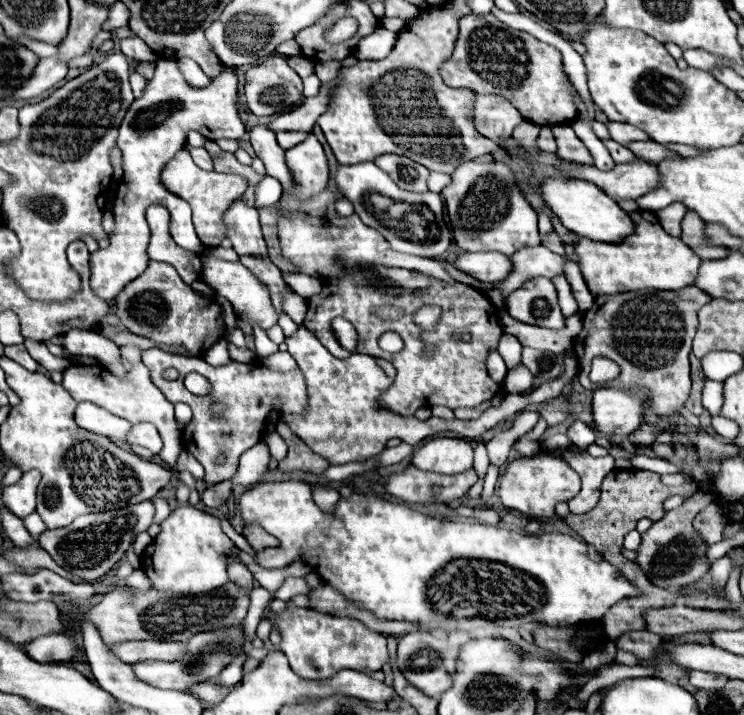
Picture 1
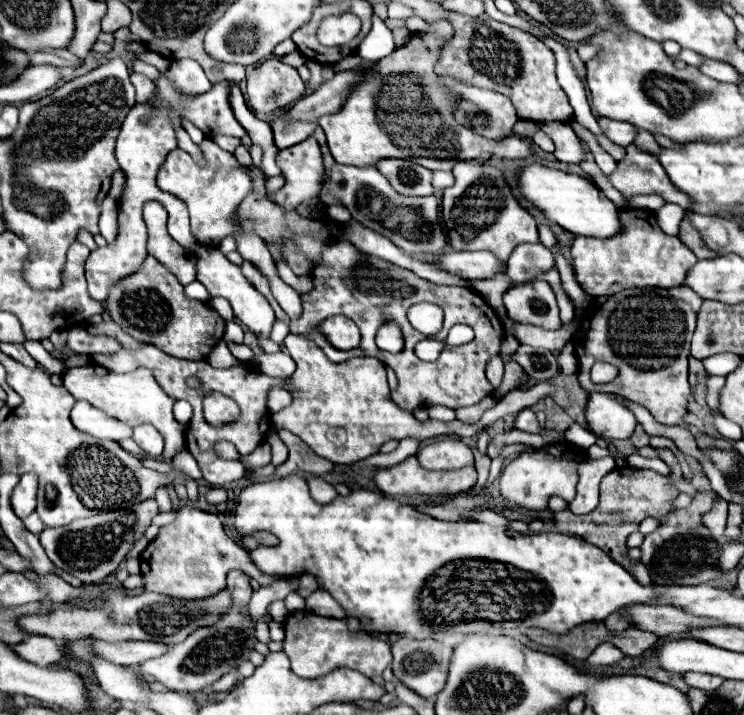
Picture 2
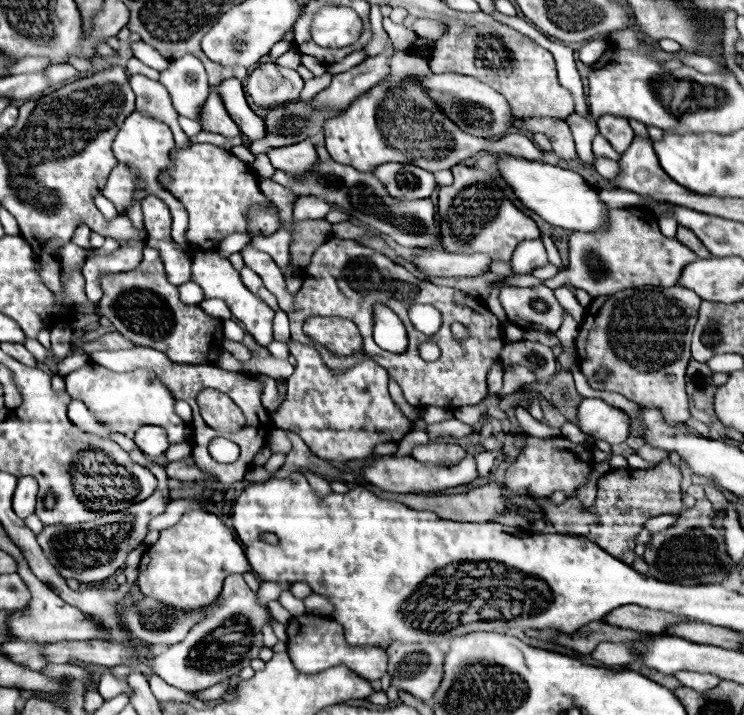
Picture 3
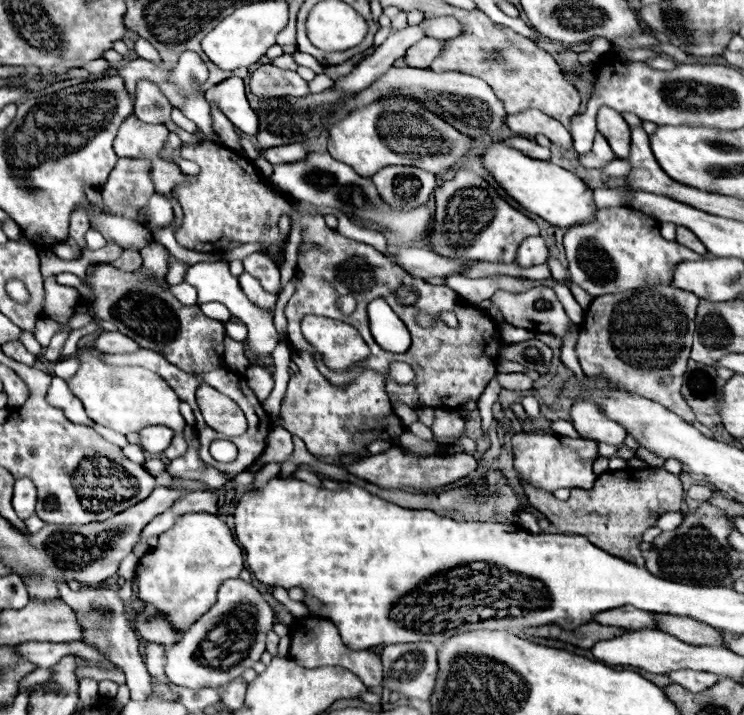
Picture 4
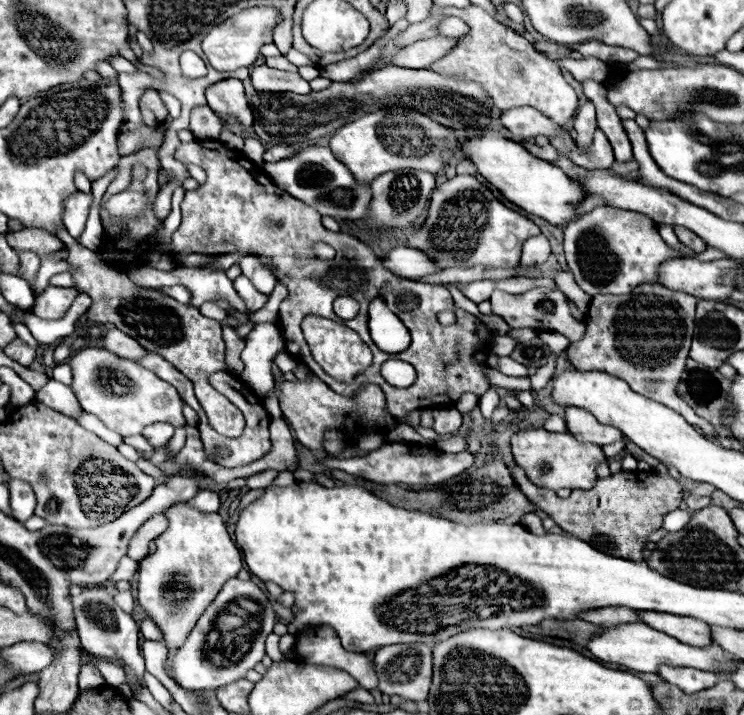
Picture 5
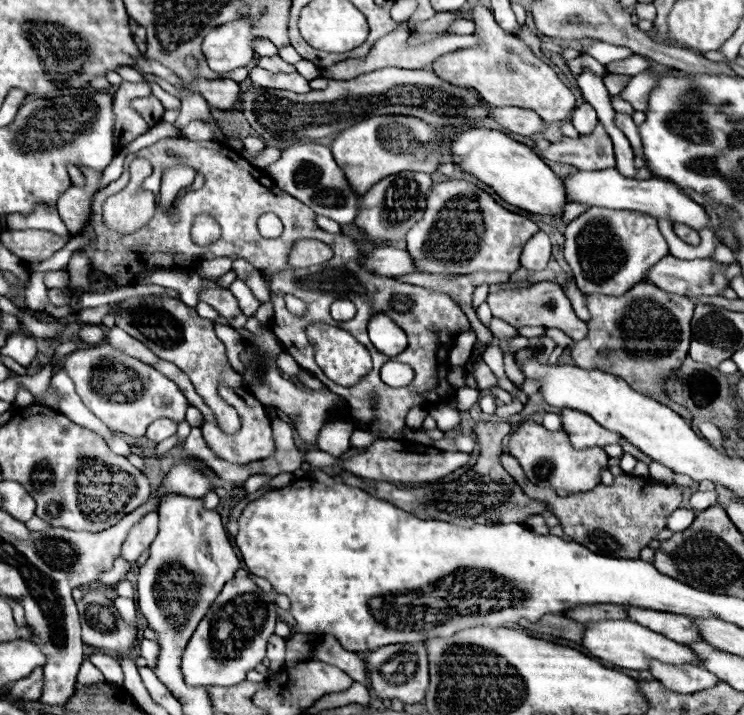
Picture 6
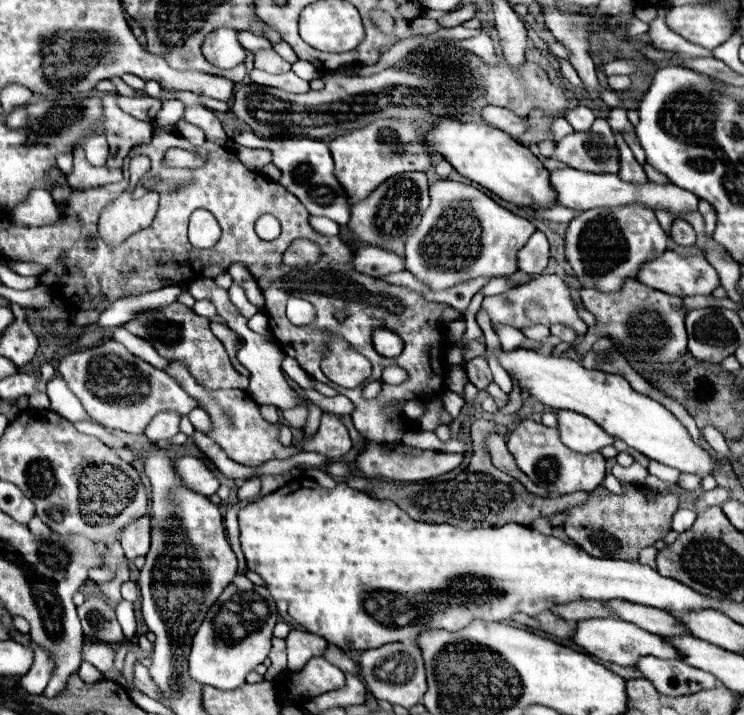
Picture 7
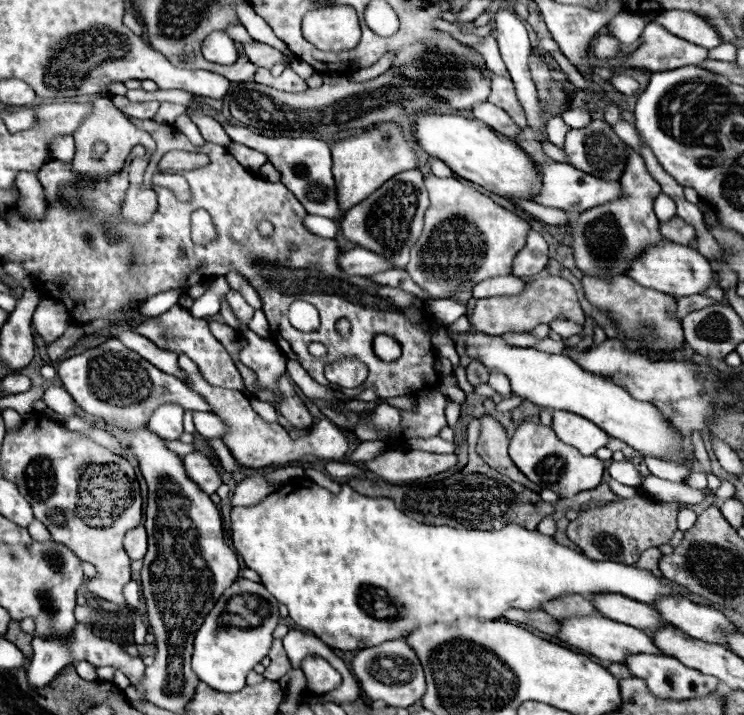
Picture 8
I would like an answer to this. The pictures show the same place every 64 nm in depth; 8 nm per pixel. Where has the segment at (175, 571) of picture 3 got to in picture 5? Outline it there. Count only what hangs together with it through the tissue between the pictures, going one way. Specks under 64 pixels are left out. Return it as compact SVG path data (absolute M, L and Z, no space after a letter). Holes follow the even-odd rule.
M182 502L182 504L176 504L174 508L168 508L166 516L170 520L170 526L164 534L160 534L156 538L154 554L148 554L144 560L140 560L138 602L146 610L146 614L150 614L152 620L168 634L168 638L164 640L168 646L168 660L166 660L166 670L168 670L172 650L176 650L176 646L184 644L184 638L192 632L192 626L196 626L200 614L214 602L216 594L220 592L220 586L228 578L238 576L238 572L242 570L242 556L240 556L238 546L230 540L228 528L218 514L198 512Z

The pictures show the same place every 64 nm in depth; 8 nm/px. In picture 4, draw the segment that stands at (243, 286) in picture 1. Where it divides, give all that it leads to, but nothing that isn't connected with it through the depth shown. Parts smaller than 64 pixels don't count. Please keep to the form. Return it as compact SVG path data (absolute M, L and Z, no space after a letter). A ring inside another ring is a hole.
M208 260L208 262L198 262L198 264L192 264L190 270L188 270L188 278L186 278L188 284L196 286L198 290L198 304L204 304L204 302L222 302L232 316L236 316L238 320L242 320L248 328L248 348L254 352L254 358L262 358L266 354L272 354L274 346L280 342L278 340L278 332L272 324L272 314L270 310L264 310L260 306L256 306L254 302L248 300L248 296L242 292L240 284L238 284L238 278L230 274L230 266L228 262L224 260Z

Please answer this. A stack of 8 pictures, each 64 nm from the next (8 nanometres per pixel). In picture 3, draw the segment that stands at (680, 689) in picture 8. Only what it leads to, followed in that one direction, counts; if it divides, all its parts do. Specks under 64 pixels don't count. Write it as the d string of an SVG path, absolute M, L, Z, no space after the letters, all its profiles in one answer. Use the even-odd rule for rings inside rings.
M680 672L680 674L674 674L684 686L696 690L696 692L706 692L706 690L712 690L714 686L720 684L720 678L712 676L712 674L696 674L696 672Z

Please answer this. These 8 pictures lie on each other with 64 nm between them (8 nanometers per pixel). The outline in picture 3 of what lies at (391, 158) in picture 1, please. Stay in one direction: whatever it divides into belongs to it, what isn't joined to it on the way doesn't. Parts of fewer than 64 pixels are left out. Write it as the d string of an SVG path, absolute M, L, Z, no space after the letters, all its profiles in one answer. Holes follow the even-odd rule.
M386 162L374 170L374 174L384 182L388 192L400 200L418 200L430 198L436 184L434 174L422 170L414 164Z

